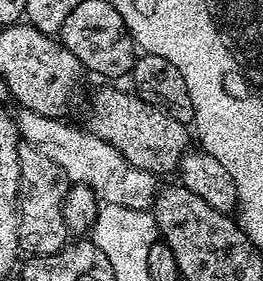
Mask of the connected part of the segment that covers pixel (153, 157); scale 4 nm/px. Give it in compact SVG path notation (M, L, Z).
M101 90L94 96L93 115L87 123L89 133L109 142L111 148L118 150L135 168L143 168L154 176L172 175L191 146L191 134L186 123L175 120L167 111L126 90Z

